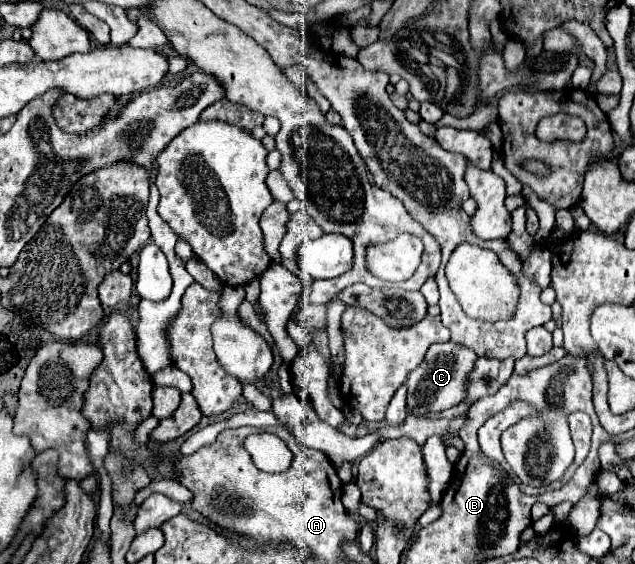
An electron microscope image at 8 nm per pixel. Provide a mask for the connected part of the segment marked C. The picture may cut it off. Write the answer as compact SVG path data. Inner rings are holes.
M454 341L430 345L422 365L418 365L418 369L414 369L406 379L406 385L408 385L406 405L412 409L412 415L418 419L424 419L426 413L440 413L464 401L466 377L470 375L470 369L474 369L476 359L478 355L472 349L458 345Z

